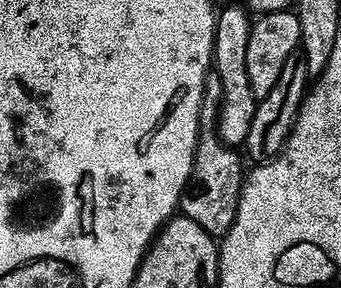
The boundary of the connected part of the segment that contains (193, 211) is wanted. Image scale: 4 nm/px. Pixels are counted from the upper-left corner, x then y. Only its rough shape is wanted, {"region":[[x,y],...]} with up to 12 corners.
{"region":[[204,74],[192,180],[179,212],[220,239],[240,201],[237,150],[216,134],[222,87]]}

